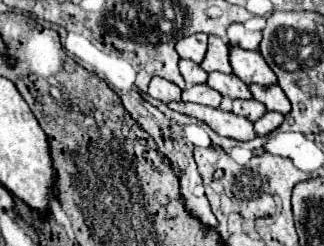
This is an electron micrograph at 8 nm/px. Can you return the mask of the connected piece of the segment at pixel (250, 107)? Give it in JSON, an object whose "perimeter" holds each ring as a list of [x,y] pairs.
{"perimeter":[[[234,99],[232,111],[236,115],[242,115],[242,117],[250,119],[250,121],[256,121],[256,119],[260,119],[266,113],[266,107],[260,105],[260,101],[254,101],[254,99],[244,99],[244,101]]]}

